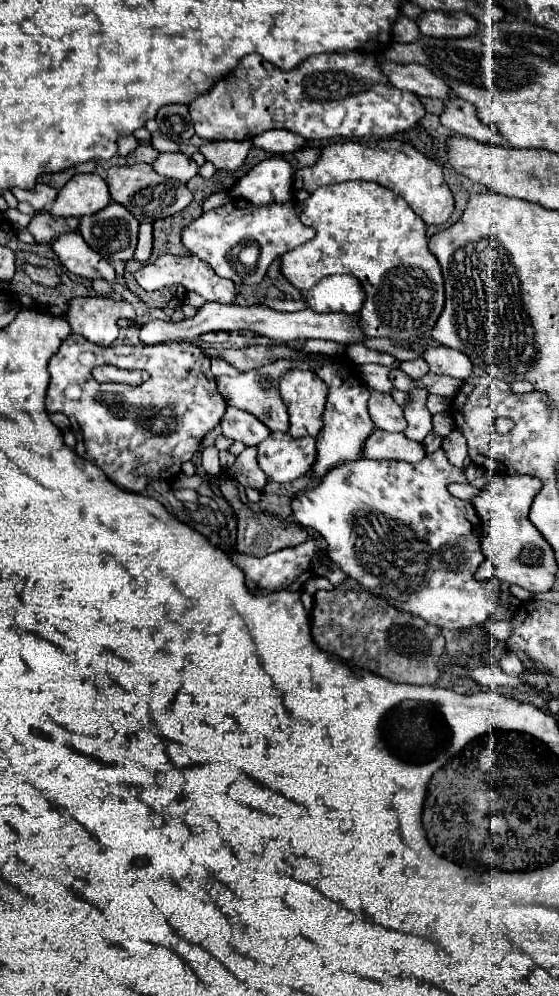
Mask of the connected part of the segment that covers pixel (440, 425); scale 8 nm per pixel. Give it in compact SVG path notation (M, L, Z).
M435 414L432 417L433 431L439 436L448 436L454 428L454 418L450 414Z

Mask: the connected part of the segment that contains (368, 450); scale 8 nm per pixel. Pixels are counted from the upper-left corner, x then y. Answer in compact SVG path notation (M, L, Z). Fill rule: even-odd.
M374 430L368 440L364 442L362 454L366 458L386 458L386 460L406 460L406 462L418 462L424 458L424 448L420 442L414 442L406 438L404 434L392 434Z

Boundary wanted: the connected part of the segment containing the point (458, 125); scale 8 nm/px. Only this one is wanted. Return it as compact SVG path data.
M450 98L446 100L446 110L442 114L442 124L452 130L458 136L472 138L482 144L490 146L504 146L504 138L500 132L496 132L496 126L486 126L478 116L476 116L476 106L458 98L458 108L456 100Z

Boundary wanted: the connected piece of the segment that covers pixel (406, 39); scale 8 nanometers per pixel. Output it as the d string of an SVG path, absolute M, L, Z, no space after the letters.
M400 16L394 24L394 42L398 44L410 44L422 38L422 32L418 28L418 24L406 16Z

